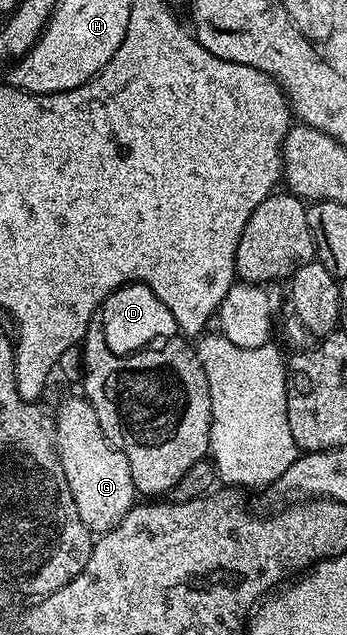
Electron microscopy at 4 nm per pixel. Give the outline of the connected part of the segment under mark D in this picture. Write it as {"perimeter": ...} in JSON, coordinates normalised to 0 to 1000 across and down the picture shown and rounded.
{"perimeter":[[[378,444],[329,460],[294,482],[288,504],[311,550],[349,562],[406,554],[444,539],[487,535],[516,523],[504,498],[435,458],[432,450],[409,444]]]}

